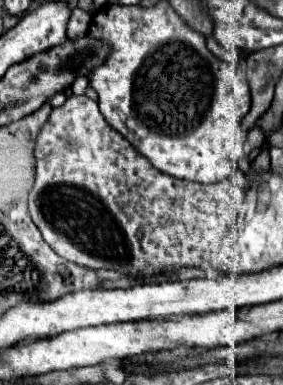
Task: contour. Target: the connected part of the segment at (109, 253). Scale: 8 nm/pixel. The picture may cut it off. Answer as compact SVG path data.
M70 95L64 105L52 109L48 123L42 127L42 133L38 135L38 141L36 141L36 183L34 183L30 197L28 197L28 209L30 209L32 221L40 229L46 243L52 249L56 249L58 255L66 257L68 261L90 267L90 269L112 269L112 271L122 271L122 273L130 273L130 275L140 275L142 269L148 265L166 271L166 269L176 269L176 267L200 267L202 263L208 263L212 259L212 249L218 249L218 243L222 241L222 233L234 225L236 207L234 207L232 199L236 197L236 191L238 191L238 187L232 179L204 185L204 183L196 183L196 181L170 177L170 175L154 169L154 165L150 165L150 161L142 153L138 153L138 149L126 137L122 137L116 129L112 129L108 125L108 121L100 113L96 101L92 101L86 95Z

